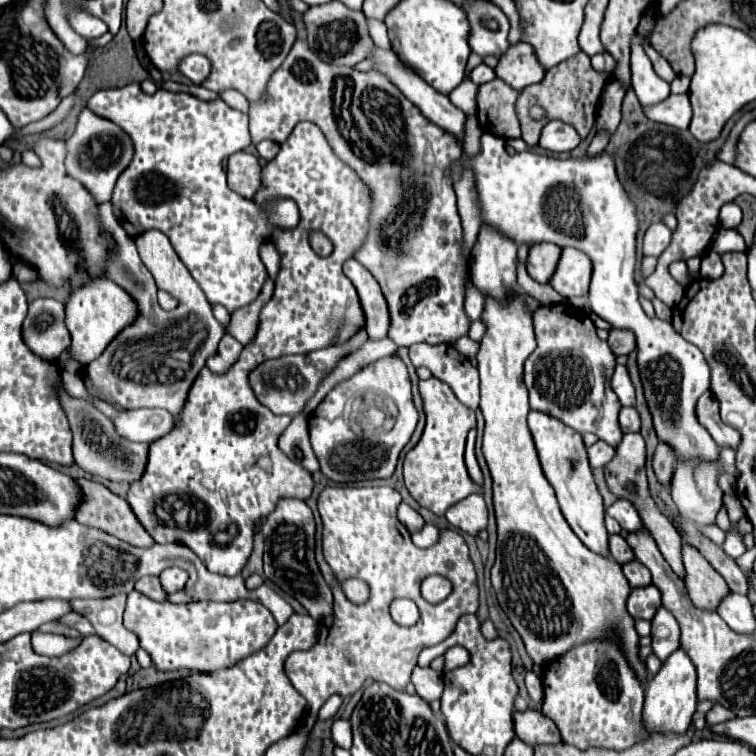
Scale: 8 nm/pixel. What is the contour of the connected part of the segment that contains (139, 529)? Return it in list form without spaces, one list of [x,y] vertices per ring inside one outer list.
[[[76,479],[76,481],[78,481],[78,485],[82,485],[82,491],[84,491],[84,503],[78,507],[78,513],[76,513],[78,523],[100,529],[104,533],[110,533],[134,547],[146,549],[146,547],[154,545],[154,539],[150,537],[148,531],[144,531],[142,523],[138,523],[138,517],[134,515],[134,511],[130,511],[130,505],[126,503],[126,499],[120,499],[118,495],[114,495],[110,489],[106,489],[100,483],[94,483],[88,479]]]

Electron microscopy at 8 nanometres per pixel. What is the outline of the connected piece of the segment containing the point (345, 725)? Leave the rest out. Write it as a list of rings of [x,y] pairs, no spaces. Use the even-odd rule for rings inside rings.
[[[336,719],[332,725],[332,741],[338,747],[350,749],[352,747],[352,735],[350,735],[350,721],[344,719]]]

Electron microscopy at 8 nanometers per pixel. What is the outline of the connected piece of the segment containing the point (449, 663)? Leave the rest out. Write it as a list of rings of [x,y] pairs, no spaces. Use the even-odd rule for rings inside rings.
[[[454,646],[447,650],[444,654],[444,658],[444,672],[448,672],[452,669],[465,665],[469,661],[470,655],[465,648]]]

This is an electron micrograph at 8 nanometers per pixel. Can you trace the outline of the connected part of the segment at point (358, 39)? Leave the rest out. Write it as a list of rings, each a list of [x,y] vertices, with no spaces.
[[[340,1],[310,7],[304,15],[304,23],[308,29],[308,43],[312,51],[326,63],[352,67],[366,59],[366,55],[370,55],[370,51],[374,49],[374,41],[368,31],[368,19],[362,15],[362,11],[354,11]]]

